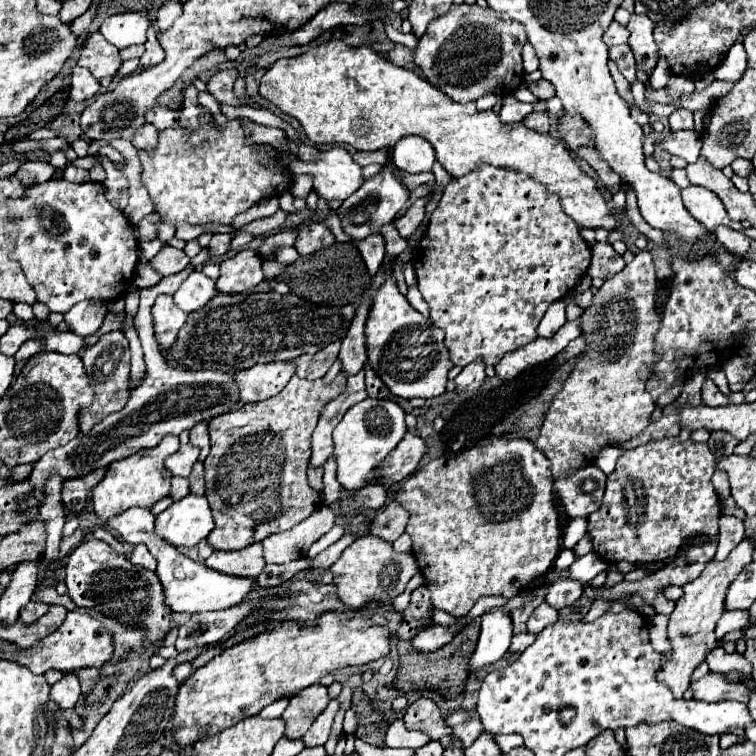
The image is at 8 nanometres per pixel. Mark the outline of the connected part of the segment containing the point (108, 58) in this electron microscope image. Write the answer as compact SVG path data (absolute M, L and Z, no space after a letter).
M99 31L91 33L83 45L79 65L87 67L93 77L103 79L107 75L115 75L121 59L119 59L119 49L115 45L109 45Z

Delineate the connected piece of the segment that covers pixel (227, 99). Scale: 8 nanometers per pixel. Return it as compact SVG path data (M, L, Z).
M221 69L207 81L207 91L219 101L227 105L239 105L239 101L233 97L233 83L237 79L237 69Z

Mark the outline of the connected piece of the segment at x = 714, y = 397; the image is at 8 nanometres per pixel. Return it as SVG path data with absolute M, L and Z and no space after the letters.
M705 379L703 383L703 389L701 389L701 401L709 407L719 407L719 405L725 405L729 403L727 397L715 387L715 383L711 379Z

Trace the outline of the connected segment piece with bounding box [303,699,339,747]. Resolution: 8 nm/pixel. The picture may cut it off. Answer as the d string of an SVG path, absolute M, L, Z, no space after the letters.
M335 699L329 701L327 709L323 709L323 711L317 715L317 719L313 721L313 725L309 727L309 731L307 731L305 737L303 737L303 741L305 741L307 747L323 745L323 743L327 741L329 731L331 731L331 725L333 725L333 717L335 717L337 711L339 711L339 703L337 703Z

